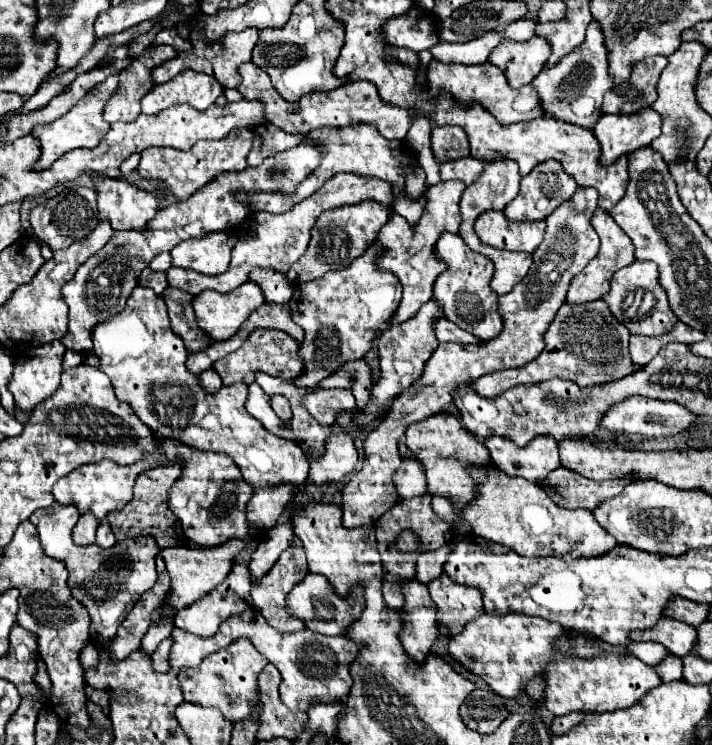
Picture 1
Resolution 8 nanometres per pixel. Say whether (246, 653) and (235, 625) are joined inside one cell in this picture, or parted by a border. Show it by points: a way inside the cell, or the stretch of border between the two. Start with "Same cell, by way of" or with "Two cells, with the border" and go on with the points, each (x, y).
Two cells, with the border (216, 652), (226, 648), (226, 646), (230, 646), (236, 640), (249, 638), (256, 647), (256, 650), (263, 657), (266, 657), (270, 664)

